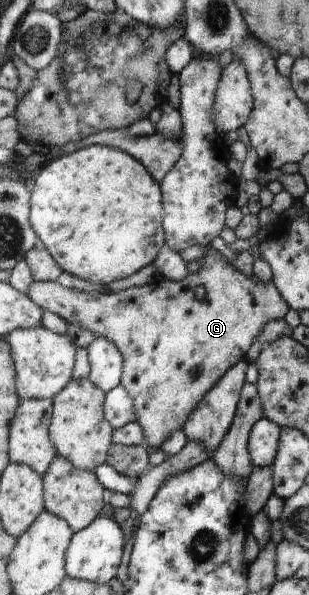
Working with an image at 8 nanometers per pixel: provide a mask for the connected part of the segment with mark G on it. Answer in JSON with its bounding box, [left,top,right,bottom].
[27,246,288,451]

